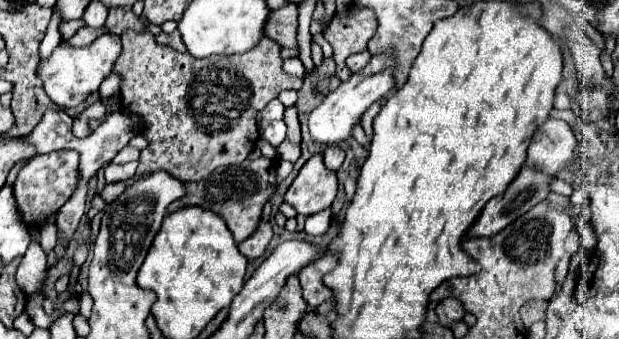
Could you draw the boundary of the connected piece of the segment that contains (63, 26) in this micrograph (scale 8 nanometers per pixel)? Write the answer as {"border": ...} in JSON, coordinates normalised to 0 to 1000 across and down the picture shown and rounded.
{"border":[[[134,56],[100,62],[95,77],[100,118],[108,121],[118,109],[123,91],[126,91],[126,86],[136,74],[137,65]]]}

